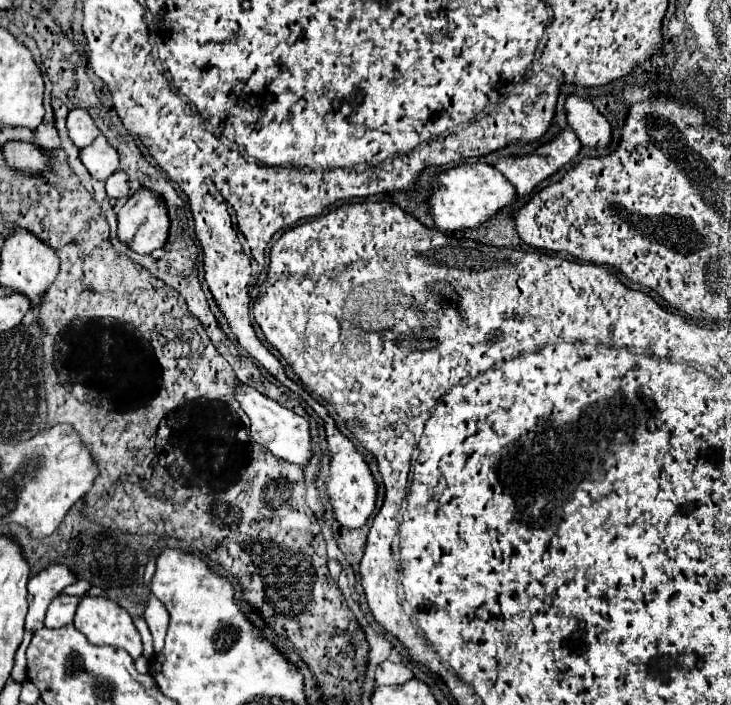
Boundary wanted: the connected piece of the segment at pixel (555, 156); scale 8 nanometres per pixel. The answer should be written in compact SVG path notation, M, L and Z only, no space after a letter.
M565 126L551 142L545 142L545 144L537 146L535 152L525 154L525 156L503 156L503 158L497 158L497 160L493 162L493 168L497 168L497 170L511 182L511 186L517 190L517 194L523 196L523 194L531 194L531 190L533 190L539 182L543 182L547 176L555 174L563 164L571 162L571 160L577 156L579 148L581 148L581 142L579 142L579 138L575 136L573 128L571 128L571 126Z

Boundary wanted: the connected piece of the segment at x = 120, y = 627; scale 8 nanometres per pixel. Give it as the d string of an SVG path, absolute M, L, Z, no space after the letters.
M85 596L79 606L77 606L77 612L75 612L75 620L73 620L75 628L85 634L85 638L91 642L91 644L97 644L97 646L115 646L115 648L123 648L131 654L133 660L137 660L139 656L143 656L143 642L141 642L141 636L139 636L139 630L135 628L129 612L125 612L125 608L117 606L115 602L111 602L109 598L105 596L97 596L97 598L91 598L91 596Z

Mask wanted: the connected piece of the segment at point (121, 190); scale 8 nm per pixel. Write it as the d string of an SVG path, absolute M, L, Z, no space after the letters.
M117 170L115 174L111 174L111 176L105 180L105 190L107 190L107 196L109 196L109 198L127 196L127 192L129 192L127 174L125 174L123 170Z

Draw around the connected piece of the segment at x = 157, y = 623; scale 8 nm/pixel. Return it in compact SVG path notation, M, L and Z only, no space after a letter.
M151 594L147 608L145 608L145 622L149 624L149 630L153 634L153 650L155 654L161 652L163 646L163 638L167 634L167 624L169 624L169 614L165 610L165 606Z

